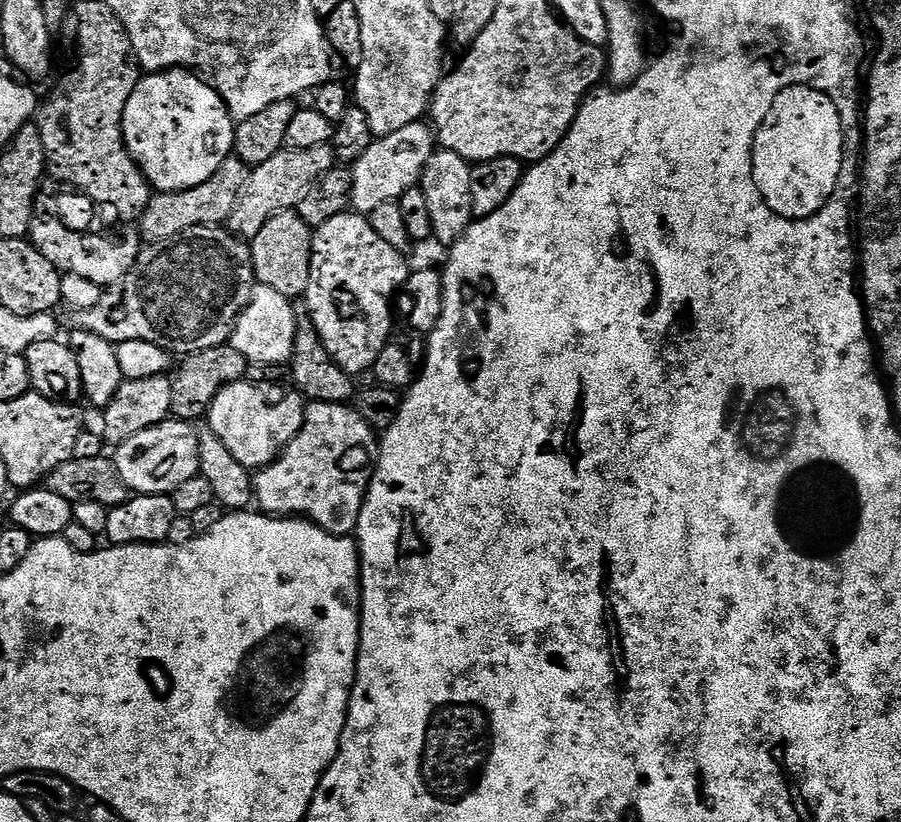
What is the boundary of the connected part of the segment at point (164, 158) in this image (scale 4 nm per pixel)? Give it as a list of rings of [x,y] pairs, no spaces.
[[[165,70],[137,80],[124,107],[124,145],[156,192],[177,192],[202,186],[233,155],[236,125],[228,105],[207,79],[192,70]]]

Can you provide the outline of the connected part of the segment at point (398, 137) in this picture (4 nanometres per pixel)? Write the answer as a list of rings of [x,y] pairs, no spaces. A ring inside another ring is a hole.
[[[417,122],[410,126],[402,126],[402,130],[394,130],[394,134],[376,139],[354,162],[352,177],[352,208],[360,214],[371,214],[382,202],[399,201],[400,197],[417,187],[424,179],[430,158],[438,151],[438,136],[427,123]]]

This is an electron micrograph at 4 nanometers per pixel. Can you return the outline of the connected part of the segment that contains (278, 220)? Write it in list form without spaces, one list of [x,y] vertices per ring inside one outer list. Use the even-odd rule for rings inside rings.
[[[299,211],[279,212],[258,234],[251,237],[250,247],[256,279],[265,288],[278,290],[278,294],[289,298],[303,297],[307,293],[312,278],[312,237],[313,229],[301,218]]]

